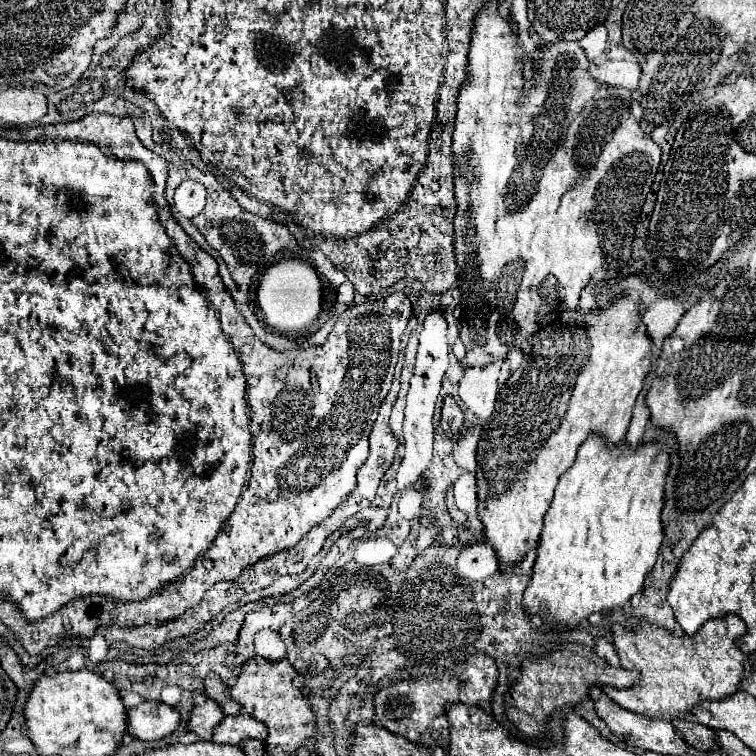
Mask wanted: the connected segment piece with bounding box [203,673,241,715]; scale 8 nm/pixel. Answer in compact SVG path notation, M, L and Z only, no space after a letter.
M209 673L209 675L205 677L203 693L205 693L209 699L217 701L217 705L221 707L221 711L223 711L225 715L237 715L237 713L241 711L241 705L237 705L237 703L231 701L231 697L229 697L229 687L227 687L227 685L219 679L219 675L215 675L215 673Z

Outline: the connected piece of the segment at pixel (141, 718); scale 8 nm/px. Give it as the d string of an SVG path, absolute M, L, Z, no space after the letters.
M143 701L129 711L129 735L141 741L163 739L179 725L179 713L161 701Z

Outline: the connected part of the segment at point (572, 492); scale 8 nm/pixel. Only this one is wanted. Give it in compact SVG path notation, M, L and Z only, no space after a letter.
M591 433L591 437L583 441L575 463L561 475L553 503L545 515L531 583L523 595L525 611L531 617L553 617L555 625L579 625L591 613L623 607L643 589L663 541L661 511L669 465L669 451L655 441L641 443L635 449L625 441L609 445L605 437L597 433Z

